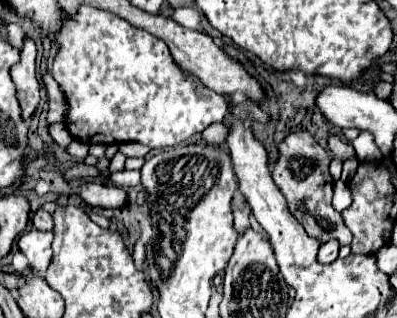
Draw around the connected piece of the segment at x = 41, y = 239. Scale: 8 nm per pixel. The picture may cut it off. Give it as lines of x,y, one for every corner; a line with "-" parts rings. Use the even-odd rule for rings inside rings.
30,229
30,231
22,233
22,237
18,239
18,249
26,255
28,265
34,271
44,273
48,263
50,263
50,257
52,257
50,243
52,243
52,233
50,231
42,233
42,231

